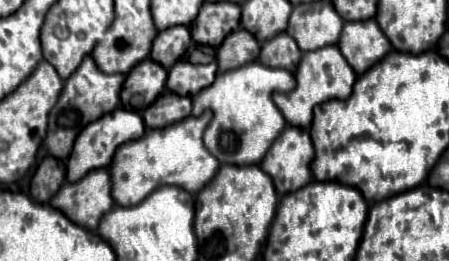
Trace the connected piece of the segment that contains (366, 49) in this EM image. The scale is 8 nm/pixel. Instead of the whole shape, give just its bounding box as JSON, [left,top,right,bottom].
[337,19,391,75]

